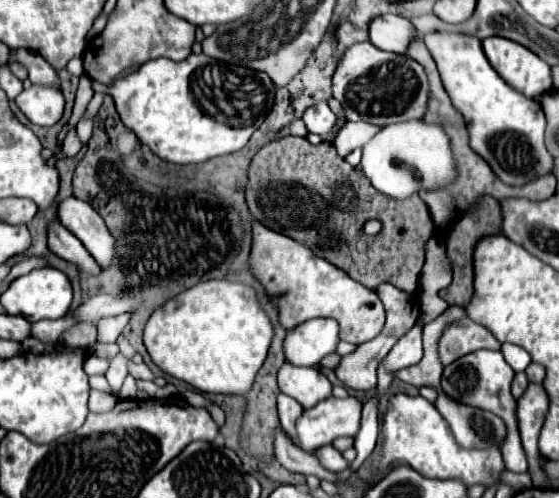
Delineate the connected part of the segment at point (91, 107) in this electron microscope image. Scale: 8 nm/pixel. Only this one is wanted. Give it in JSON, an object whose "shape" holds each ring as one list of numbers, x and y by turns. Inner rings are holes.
{"shape":[[95,93,92,100,88,104,88,107,82,118,92,118,93,119,97,115,103,103,104,97,105,97,105,94,103,93]]}

